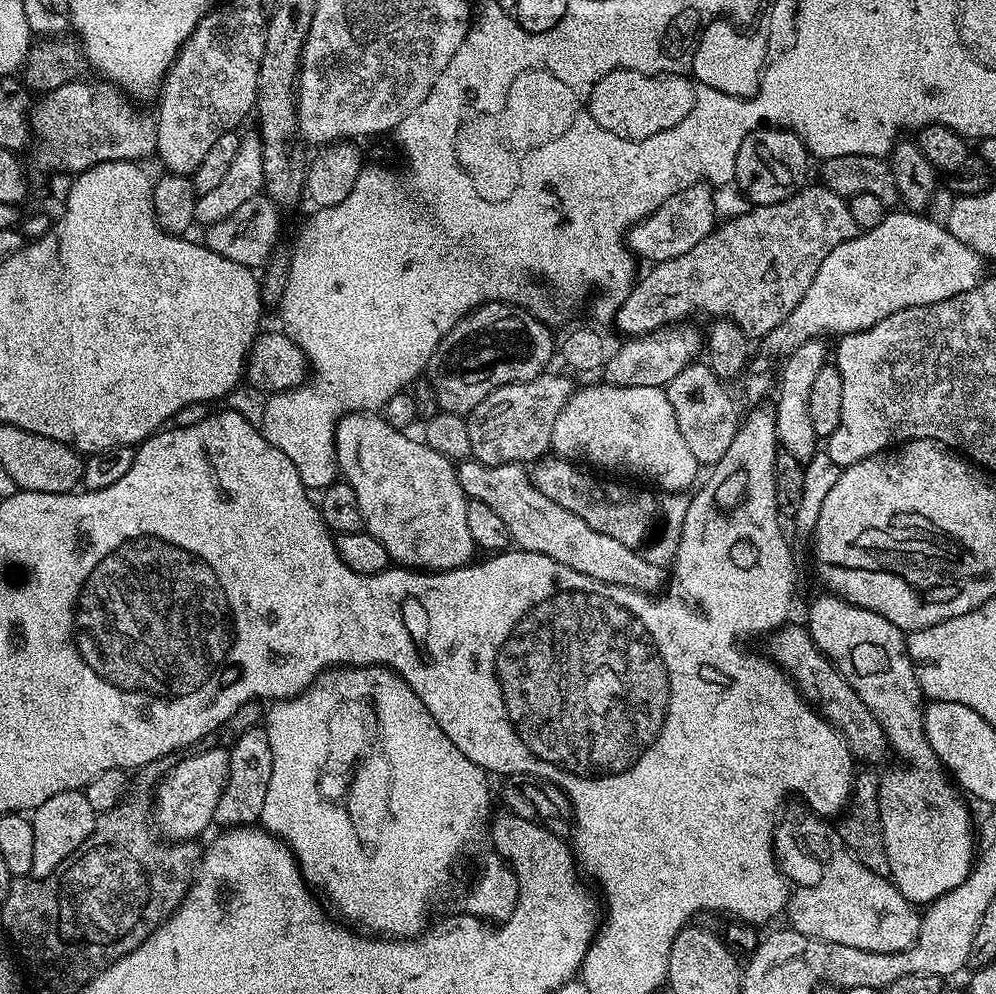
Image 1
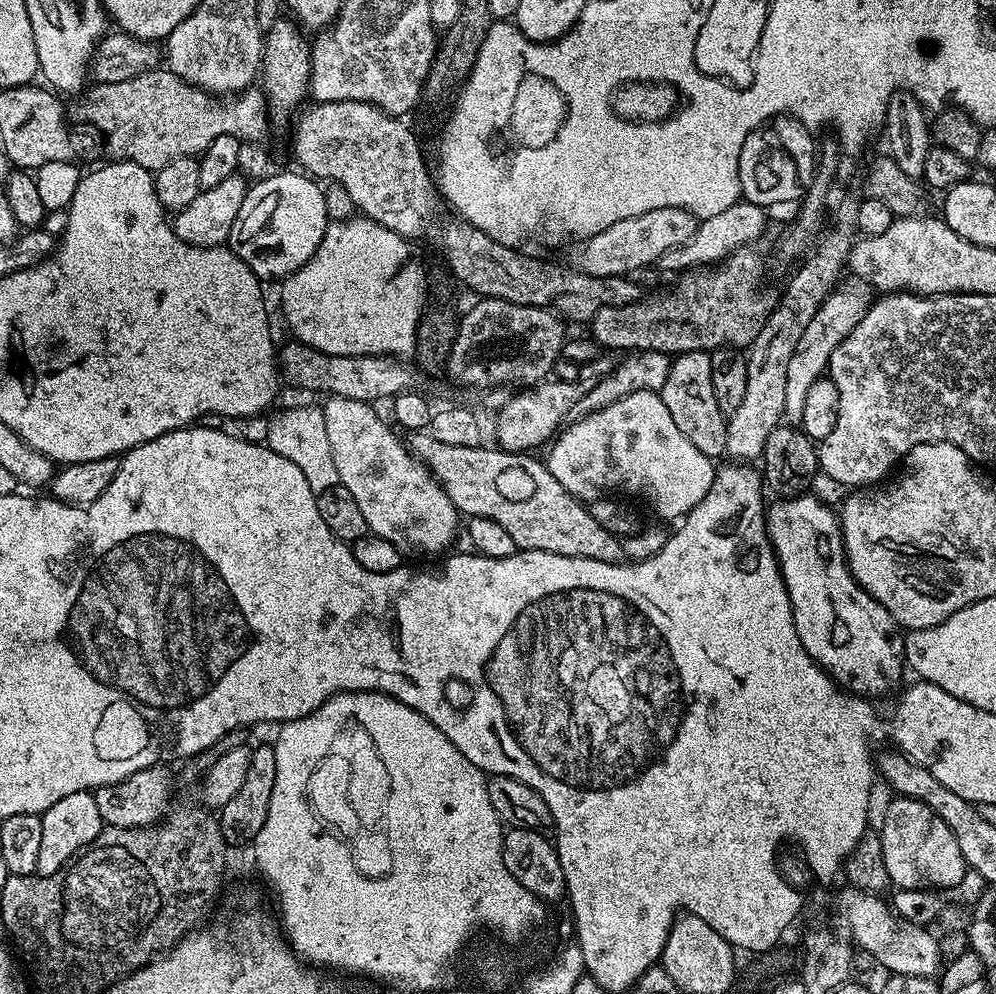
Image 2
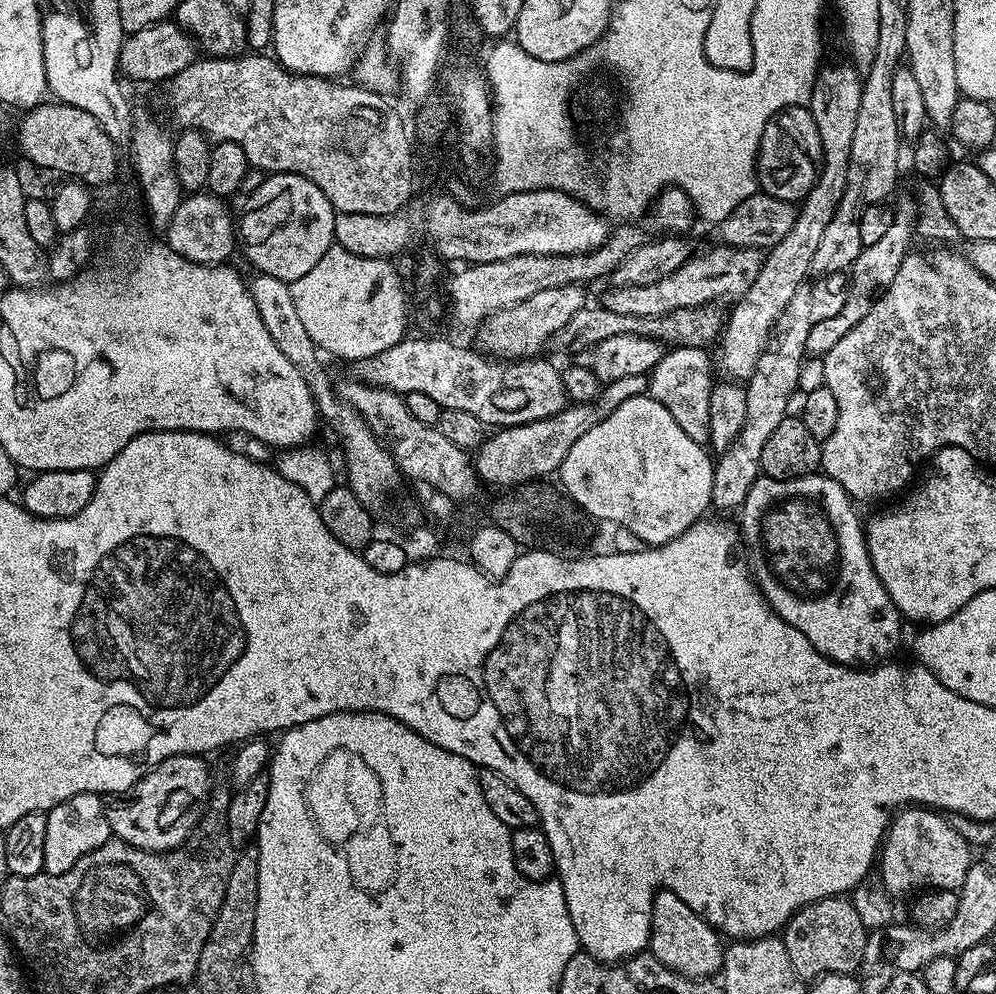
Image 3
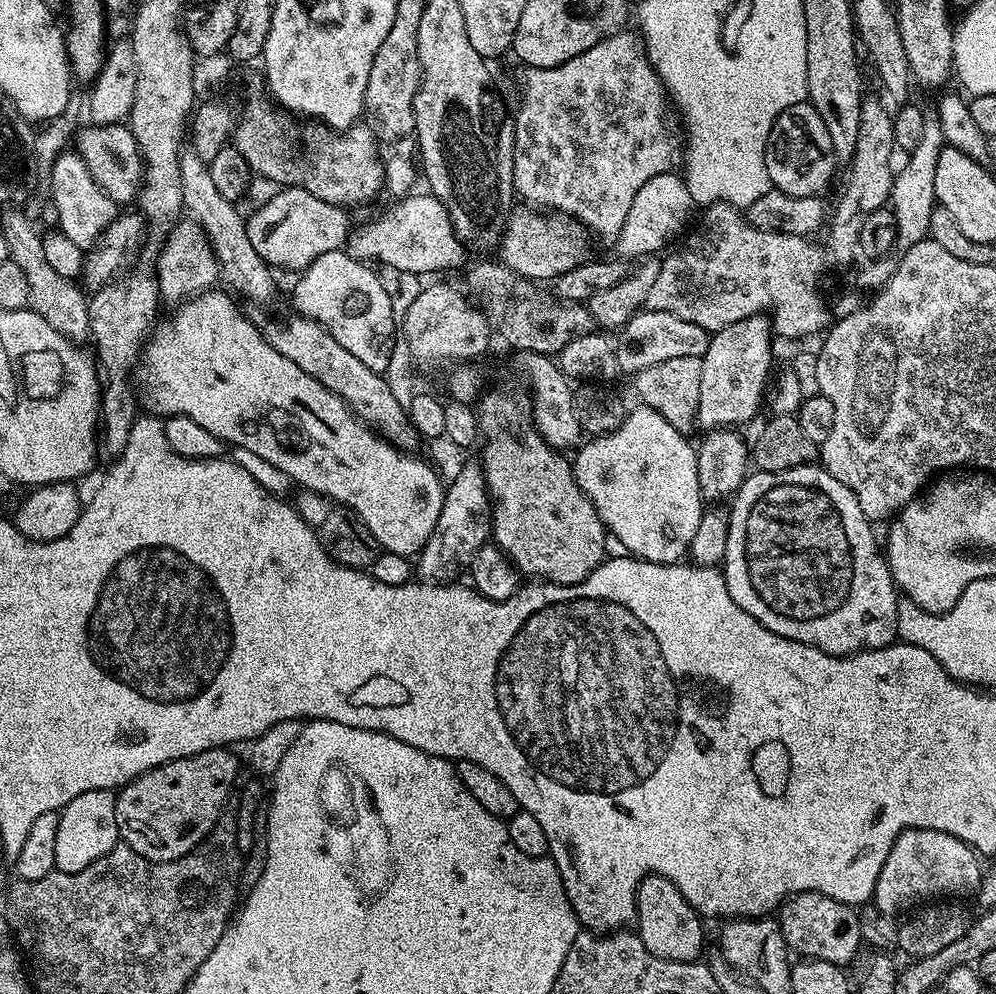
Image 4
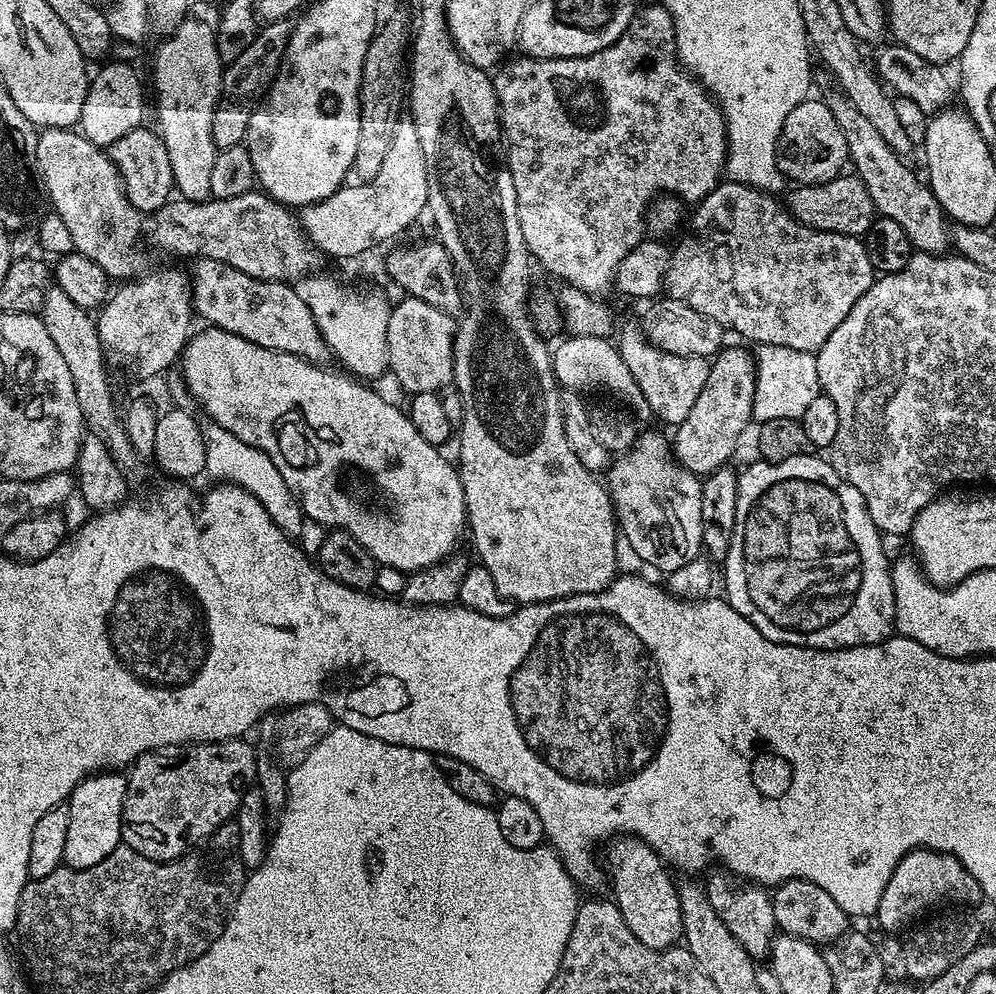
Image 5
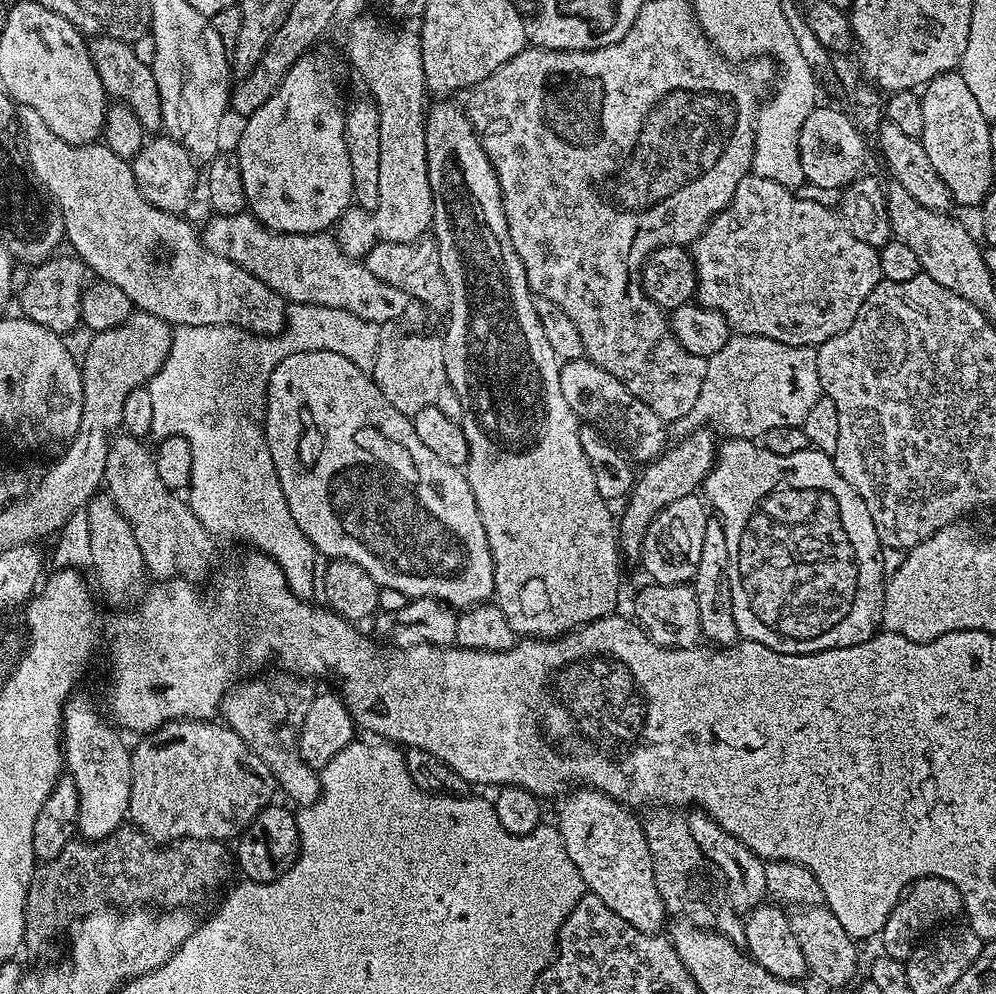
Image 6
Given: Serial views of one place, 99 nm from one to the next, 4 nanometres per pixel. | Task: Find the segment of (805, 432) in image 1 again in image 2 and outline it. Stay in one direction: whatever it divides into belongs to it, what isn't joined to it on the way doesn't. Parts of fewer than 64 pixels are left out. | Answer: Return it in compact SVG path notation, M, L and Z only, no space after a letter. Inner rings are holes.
M852 278L849 281L849 284L846 282L837 287L822 302L814 318L810 318L806 331L802 334L802 339L799 340L798 347L794 349L794 354L790 358L786 370L784 420L793 426L800 423L802 410L806 407L806 393L810 391L810 386L814 386L814 382L818 382L827 373L830 354L834 354L834 350L842 346L846 334L850 334L850 330L854 330L854 326L862 322L862 318L874 303L873 293L865 281L859 278Z

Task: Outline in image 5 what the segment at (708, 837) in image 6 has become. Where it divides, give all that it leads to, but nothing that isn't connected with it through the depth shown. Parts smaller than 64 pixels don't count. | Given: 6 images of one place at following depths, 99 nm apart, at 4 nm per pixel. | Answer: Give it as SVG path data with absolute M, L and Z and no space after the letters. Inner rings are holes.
M716 870L709 880L706 880L706 891L710 906L714 906L718 918L722 918L726 930L742 942L742 950L752 956L753 961L760 960L769 955L772 950L772 940L778 935L776 919L774 918L774 906L767 887L745 880L742 876L735 876L733 872L727 870ZM720 871L720 872L716 872ZM716 872L716 873L715 873Z

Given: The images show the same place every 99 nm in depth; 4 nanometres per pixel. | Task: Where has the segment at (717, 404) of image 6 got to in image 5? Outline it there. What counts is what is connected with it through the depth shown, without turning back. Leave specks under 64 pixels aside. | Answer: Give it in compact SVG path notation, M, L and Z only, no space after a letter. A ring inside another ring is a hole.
M759 345L755 349L756 385L752 403L753 421L763 422L770 418L794 418L806 414L806 406L821 395L820 379L815 355L802 350L790 350L790 346Z

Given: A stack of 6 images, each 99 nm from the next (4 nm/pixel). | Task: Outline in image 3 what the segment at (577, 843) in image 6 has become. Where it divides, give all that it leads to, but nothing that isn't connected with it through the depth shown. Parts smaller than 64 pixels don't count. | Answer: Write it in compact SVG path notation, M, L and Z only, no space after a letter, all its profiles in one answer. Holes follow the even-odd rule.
M663 890L656 893L652 903L650 954L654 958L658 958L658 962L662 962L662 966L666 966L683 976L693 978L715 977L719 973L720 967L724 965L725 945L720 944L720 940L722 941L721 933L710 927L698 914L694 914L694 910L690 910L690 906L686 906L686 902L682 902L682 898L678 898L678 894Z

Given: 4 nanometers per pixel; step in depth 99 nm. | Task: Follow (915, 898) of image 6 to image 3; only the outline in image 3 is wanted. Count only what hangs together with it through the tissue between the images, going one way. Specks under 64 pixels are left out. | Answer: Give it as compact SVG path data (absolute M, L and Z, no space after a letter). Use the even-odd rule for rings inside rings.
M909 806L892 817L892 823L888 825L888 831L882 841L882 851L878 856L878 875L888 892L899 894L899 892L913 891L912 893L915 893L917 890L937 888L958 890L964 884L966 874L974 867L972 852L968 849L963 834L943 819L947 820L939 811L929 810L923 806Z

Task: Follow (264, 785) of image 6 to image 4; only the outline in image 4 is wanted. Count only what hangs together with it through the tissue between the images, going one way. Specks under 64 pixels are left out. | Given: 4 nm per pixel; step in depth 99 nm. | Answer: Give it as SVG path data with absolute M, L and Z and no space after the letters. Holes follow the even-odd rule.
M211 748L171 760L124 785L116 797L120 840L148 860L177 860L201 844L217 827L216 819L236 780L240 764L232 752L235 751L228 748Z

